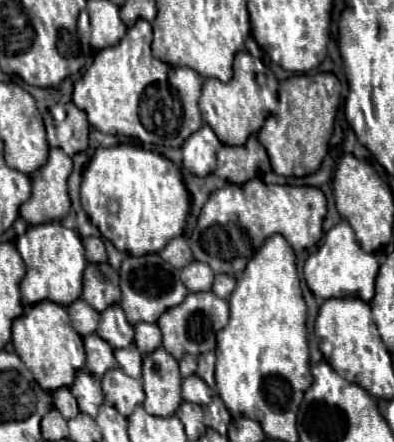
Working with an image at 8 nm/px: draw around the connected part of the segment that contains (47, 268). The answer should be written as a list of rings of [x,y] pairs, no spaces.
[[[58,221],[30,225],[26,233],[18,238],[16,246],[26,267],[25,277],[20,283],[21,301],[24,306],[32,306],[40,301],[52,301],[66,307],[80,297],[86,257],[82,239],[74,229],[68,229]]]

